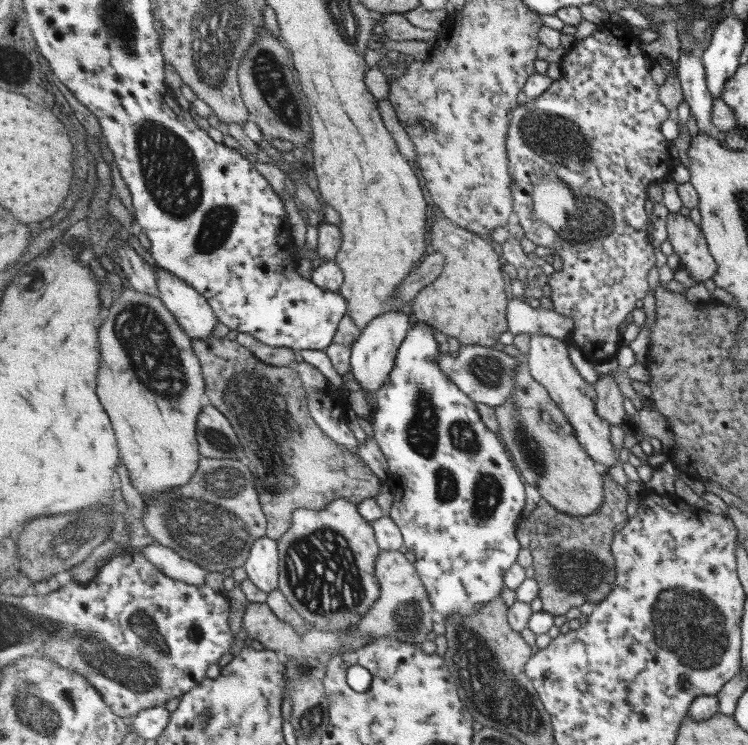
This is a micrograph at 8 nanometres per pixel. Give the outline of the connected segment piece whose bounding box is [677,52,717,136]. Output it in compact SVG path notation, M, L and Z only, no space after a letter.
M683 52L677 67L677 77L681 82L683 98L689 101L692 117L699 124L699 134L714 136L717 132L711 121L714 99L708 87L708 72L702 57Z

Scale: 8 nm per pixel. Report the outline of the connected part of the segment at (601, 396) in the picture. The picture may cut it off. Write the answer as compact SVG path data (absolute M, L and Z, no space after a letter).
M601 376L597 384L597 412L612 425L621 426L629 418L624 405L623 392L613 376Z

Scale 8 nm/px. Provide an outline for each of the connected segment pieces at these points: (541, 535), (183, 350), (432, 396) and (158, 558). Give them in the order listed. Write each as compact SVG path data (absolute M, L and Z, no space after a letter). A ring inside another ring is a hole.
M604 471L605 502L589 516L565 516L543 499L527 518L530 549L534 556L534 577L540 586L543 611L562 616L589 602L601 604L615 588L616 557L612 553L615 526L627 522L630 494Z
M133 287L126 288L121 290L120 297L111 306L113 308L109 310L109 316L101 328L101 372L97 392L116 429L120 458L131 482L146 502L147 499L190 483L198 471L203 456L197 427L207 403L207 384L192 337L184 331L180 321L165 306L160 296L142 293Z
M414 320L412 327L409 329L408 338L401 345L400 352L396 358L392 374L389 376L384 386L377 392L375 412L371 418L373 423L376 441L380 444L382 451L385 453L389 463L389 477L396 482L396 486L391 488L393 503L389 511L389 516L397 523L404 536L404 546L412 552L416 561L417 570L420 572L421 580L429 594L429 600L435 607L435 614L440 621L447 622L451 616L471 616L477 614L481 607L495 598L501 596L503 586L505 585L505 573L518 562L518 556L521 552L521 542L517 540L517 526L521 524L522 512L527 502L526 482L519 476L515 463L510 454L505 450L506 446L501 444L501 440L495 436L495 431L491 432L484 423L483 417L477 408L476 401L461 391L457 384L451 380L451 377L441 370L438 365L440 357L439 342L435 340L431 326L425 322Z
M155 542L149 546L142 547L144 555L157 565L167 576L187 584L203 586L206 584L207 569L199 566L199 563L182 558L172 548L162 546Z

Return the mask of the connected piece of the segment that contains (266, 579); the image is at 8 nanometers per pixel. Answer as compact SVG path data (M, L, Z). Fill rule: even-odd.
M269 536L258 538L244 564L247 581L268 595L279 587L281 562L279 541Z

